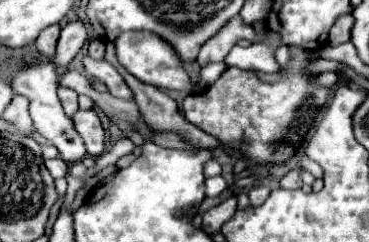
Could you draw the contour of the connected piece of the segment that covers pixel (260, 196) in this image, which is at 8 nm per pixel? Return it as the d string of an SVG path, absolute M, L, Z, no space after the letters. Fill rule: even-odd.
M257 183L257 185L253 185L251 189L249 189L249 199L251 199L251 205L253 207L259 207L267 197L269 197L269 193L271 193L271 189L267 187L267 185L263 185L263 183Z

